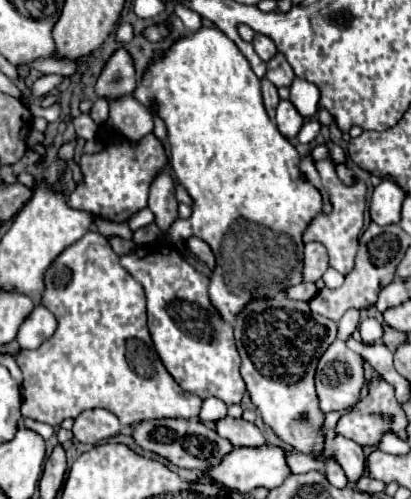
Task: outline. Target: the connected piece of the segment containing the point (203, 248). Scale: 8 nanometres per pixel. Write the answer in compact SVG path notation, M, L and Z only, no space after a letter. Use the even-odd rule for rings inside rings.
M190 237L190 239L186 239L186 247L188 247L194 255L198 255L210 269L214 269L214 255L210 253L210 247L208 247L202 239Z

